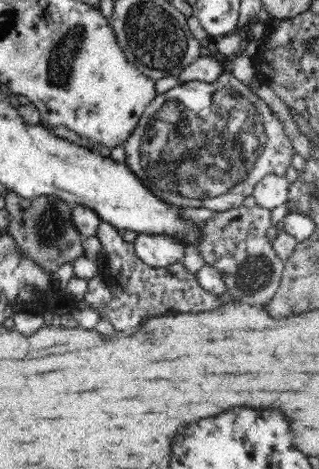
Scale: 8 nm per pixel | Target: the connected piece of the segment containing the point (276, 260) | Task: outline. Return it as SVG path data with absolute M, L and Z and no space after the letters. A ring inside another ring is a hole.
M243 206L229 208L202 222L202 237L196 243L205 263L222 274L228 298L263 307L274 297L281 281L284 260L278 257L266 233L272 227L271 211Z

